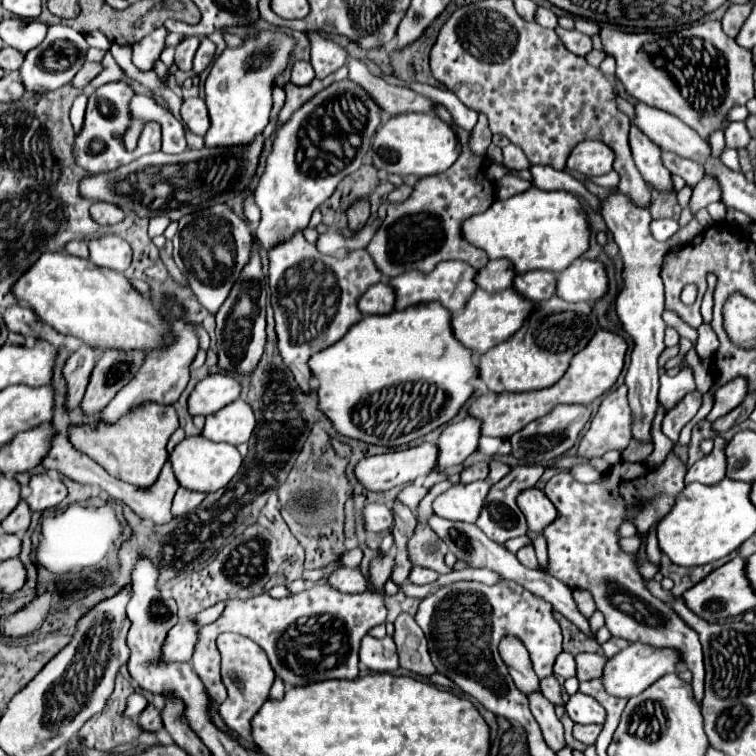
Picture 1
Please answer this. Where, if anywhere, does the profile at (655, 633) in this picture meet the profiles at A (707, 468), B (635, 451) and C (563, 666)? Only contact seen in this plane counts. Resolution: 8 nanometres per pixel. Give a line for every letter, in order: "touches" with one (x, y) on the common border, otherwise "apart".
A: touches (684, 477)
B: touches (633, 461)
C: apart

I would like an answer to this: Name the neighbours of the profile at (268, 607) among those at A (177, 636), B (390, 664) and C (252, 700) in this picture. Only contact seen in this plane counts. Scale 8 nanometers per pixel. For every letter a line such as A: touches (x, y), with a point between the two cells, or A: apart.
A: touches (194, 644)
B: touches (359, 648)
C: touches (221, 658)

